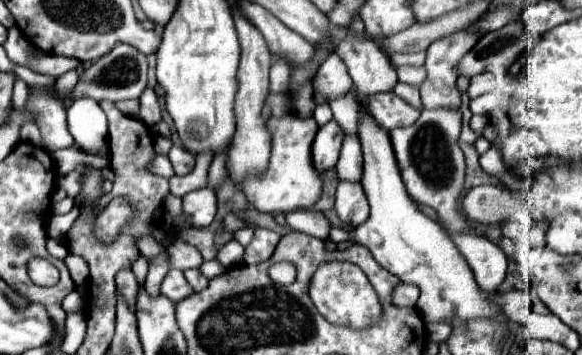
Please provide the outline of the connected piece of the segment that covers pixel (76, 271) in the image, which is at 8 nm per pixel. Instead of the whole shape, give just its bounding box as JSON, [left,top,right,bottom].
[64,254,88,286]

